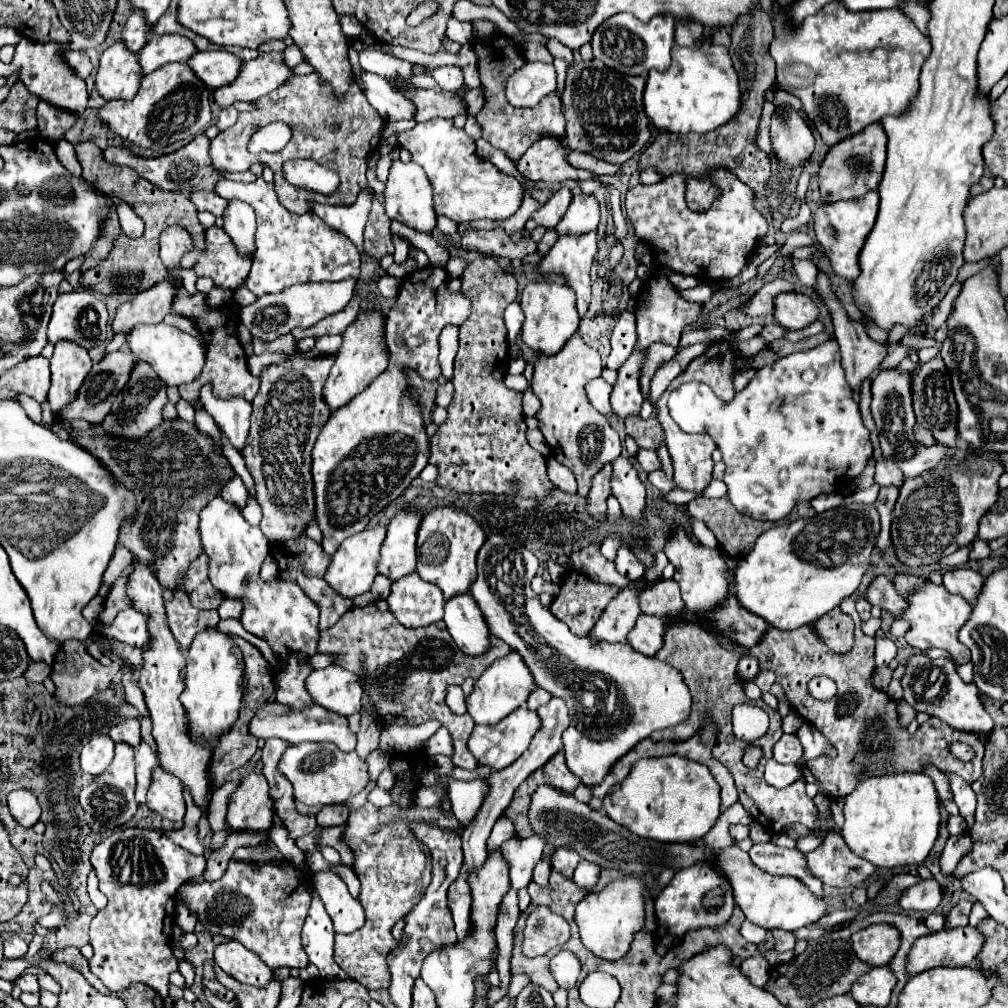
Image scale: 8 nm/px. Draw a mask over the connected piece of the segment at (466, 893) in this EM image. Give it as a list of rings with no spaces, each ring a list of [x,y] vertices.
[[[462,874],[448,888],[448,908],[456,924],[456,934],[466,936],[466,928],[470,928],[470,890],[466,888]]]

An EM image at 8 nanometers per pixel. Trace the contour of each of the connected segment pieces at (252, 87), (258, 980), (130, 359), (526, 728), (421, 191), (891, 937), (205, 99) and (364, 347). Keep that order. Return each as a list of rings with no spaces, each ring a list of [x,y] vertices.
[[[282,52],[260,54],[258,58],[242,64],[240,74],[232,84],[216,88],[212,98],[218,106],[228,108],[238,100],[254,102],[284,84],[292,76],[290,68],[282,64]]]
[[[228,940],[218,944],[214,950],[214,962],[232,978],[242,984],[266,986],[272,980],[272,970],[262,964],[260,956],[252,950],[244,948],[236,940]]]
[[[112,352],[106,354],[92,370],[92,374],[86,376],[84,384],[82,384],[82,392],[78,392],[78,400],[74,400],[74,404],[70,404],[70,408],[66,408],[64,416],[66,420],[74,420],[74,418],[82,418],[88,420],[92,424],[100,424],[104,420],[104,416],[110,412],[110,406],[116,398],[116,394],[126,386],[130,372],[134,368],[134,364],[138,362],[138,358],[132,356],[132,352]]]
[[[526,706],[518,708],[514,714],[506,716],[506,720],[498,722],[496,726],[476,726],[468,744],[470,744],[470,752],[474,752],[476,760],[492,770],[502,770],[506,766],[510,766],[516,758],[520,758],[528,746],[530,746],[530,740],[534,738],[534,734],[542,728],[542,722],[538,718],[536,712],[528,710]]]
[[[394,160],[390,168],[390,176],[386,182],[386,216],[390,220],[396,220],[416,232],[432,232],[436,228],[436,212],[432,208],[432,186],[426,178],[426,172],[414,164],[414,162],[402,162]]]
[[[874,924],[850,936],[856,956],[868,966],[886,966],[898,950],[898,930],[890,924]]]
[[[184,62],[166,64],[152,74],[142,76],[140,90],[134,100],[122,104],[122,100],[112,100],[98,110],[98,120],[114,134],[130,140],[136,146],[160,150],[174,142],[190,142],[194,136],[202,134],[210,120],[210,90],[186,68]]]
[[[370,308],[368,312],[358,314],[356,322],[352,322],[346,328],[346,332],[342,336],[344,342],[336,352],[334,366],[330,370],[330,376],[328,376],[328,380],[324,384],[324,392],[322,392],[324,402],[330,408],[330,412],[346,406],[358,392],[366,390],[370,386],[370,382],[376,380],[378,374],[388,366],[388,350],[386,350],[384,338],[382,338],[384,324],[386,324],[384,316],[378,310]]]

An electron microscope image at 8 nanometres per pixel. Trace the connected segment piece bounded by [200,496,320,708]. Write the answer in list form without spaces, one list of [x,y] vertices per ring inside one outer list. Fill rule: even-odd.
[[[222,496],[212,498],[200,512],[200,536],[202,546],[210,556],[212,586],[224,592],[228,598],[238,598],[244,602],[244,614],[240,620],[242,626],[258,638],[266,640],[280,660],[274,674],[278,682],[276,700],[282,704],[290,704],[292,708],[312,704],[304,688],[304,680],[312,672],[312,668],[304,660],[316,654],[318,648],[318,606],[314,606],[312,600],[294,582],[260,580],[258,572],[266,556],[266,536],[262,536],[262,530],[258,526],[250,526],[242,518],[236,504],[224,500]]]

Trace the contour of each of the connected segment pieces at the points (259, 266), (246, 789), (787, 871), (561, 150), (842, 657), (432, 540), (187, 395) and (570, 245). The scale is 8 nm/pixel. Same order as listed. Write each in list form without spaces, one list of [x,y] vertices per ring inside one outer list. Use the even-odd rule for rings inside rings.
[[[258,178],[256,182],[230,182],[220,180],[216,194],[226,200],[242,200],[256,212],[256,254],[246,280],[246,286],[256,294],[264,296],[270,292],[282,292],[288,286],[304,282],[340,282],[346,278],[360,276],[360,252],[358,248],[338,230],[330,228],[316,214],[292,214],[288,212],[276,192],[274,184]]]
[[[248,774],[236,792],[230,794],[226,824],[232,832],[268,832],[274,816],[274,802],[262,774]]]
[[[766,842],[766,844],[754,844],[750,850],[750,858],[760,870],[774,876],[798,878],[816,896],[824,896],[822,882],[808,870],[806,856],[800,850],[790,850],[790,848],[776,846],[774,842]]]
[[[558,140],[534,142],[522,158],[514,162],[516,170],[534,182],[566,182],[566,180],[590,180],[592,172],[572,168],[566,162],[568,150]]]
[[[852,598],[842,600],[840,604],[844,614],[852,617],[854,630],[854,646],[846,654],[836,654],[830,650],[814,632],[812,626],[798,628],[794,632],[782,632],[778,628],[768,626],[762,640],[750,650],[760,660],[760,670],[774,670],[778,674],[778,682],[786,690],[786,698],[792,708],[810,724],[814,724],[838,750],[836,758],[816,758],[804,766],[806,782],[818,786],[820,794],[826,798],[844,798],[858,784],[858,776],[868,772],[870,776],[898,774],[898,772],[922,772],[924,766],[932,764],[940,772],[950,772],[962,776],[968,784],[976,782],[982,776],[982,758],[984,758],[984,742],[976,736],[966,736],[964,732],[954,732],[948,724],[942,724],[938,718],[930,718],[926,724],[914,734],[908,734],[904,726],[898,722],[896,700],[892,700],[886,692],[876,690],[872,686],[874,674],[874,638],[866,636],[861,630],[861,618]],[[814,676],[826,676],[836,682],[836,696],[830,700],[816,700],[808,692],[808,682]],[[952,742],[964,742],[976,750],[976,758],[972,762],[960,762],[950,754]]]
[[[452,508],[430,512],[418,526],[416,574],[426,582],[436,584],[446,600],[458,594],[468,594],[470,584],[476,580],[476,554],[484,540],[482,526],[472,516],[466,516],[466,512],[456,512]]]
[[[182,286],[178,288],[178,296],[174,300],[174,308],[172,308],[174,314],[180,314],[180,316],[186,316],[186,318],[192,318],[196,320],[198,324],[198,330],[202,332],[204,340],[208,342],[208,350],[206,350],[206,364],[204,364],[204,370],[202,374],[194,380],[194,382],[188,382],[184,386],[178,386],[180,390],[180,396],[188,402],[196,401],[198,394],[200,394],[200,388],[206,384],[206,382],[212,382],[214,386],[214,396],[216,398],[234,398],[234,396],[240,396],[248,402],[254,400],[258,388],[260,388],[260,380],[258,376],[252,376],[250,370],[248,370],[248,364],[246,364],[246,352],[242,348],[242,344],[238,342],[236,338],[236,322],[238,322],[238,312],[230,312],[228,308],[220,308],[220,310],[210,310],[208,304],[206,304],[206,296],[196,292],[194,296],[190,296]]]
[[[596,232],[586,236],[562,236],[540,260],[538,274],[562,276],[576,294],[576,310],[584,316],[590,302],[590,266],[596,256]]]

